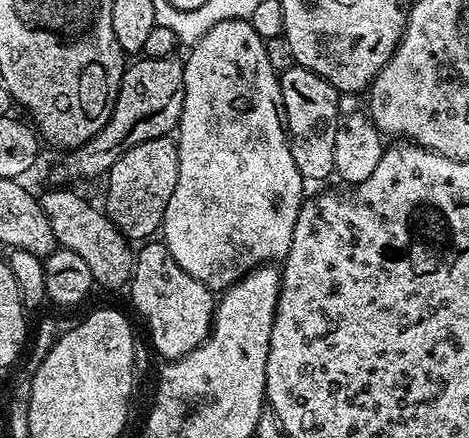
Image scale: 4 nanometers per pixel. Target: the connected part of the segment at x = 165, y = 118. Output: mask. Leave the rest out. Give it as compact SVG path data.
M141 57L126 68L120 83L119 95L113 108L111 119L87 144L70 150L66 165L57 166L51 177L57 185L79 179L104 178L111 167L118 162L131 147L146 142L147 139L166 137L177 127L182 115L184 64L172 57Z

